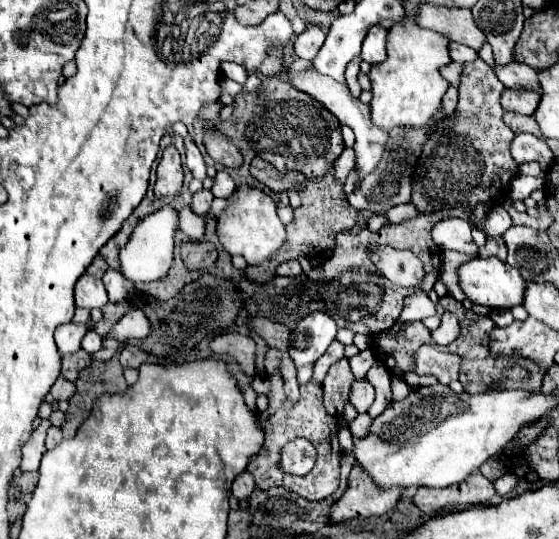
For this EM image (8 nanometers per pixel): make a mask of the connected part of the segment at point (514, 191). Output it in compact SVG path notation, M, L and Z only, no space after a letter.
M521 175L517 179L513 179L511 187L509 187L509 197L515 199L515 201L523 201L527 199L535 189L543 189L543 179L537 179L537 177L527 177L527 175Z

